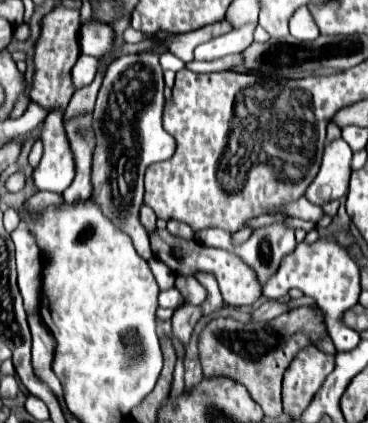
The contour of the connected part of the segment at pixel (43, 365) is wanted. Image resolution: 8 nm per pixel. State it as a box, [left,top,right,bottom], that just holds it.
[27,314,61,396]

